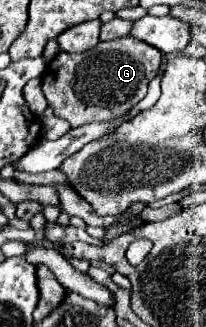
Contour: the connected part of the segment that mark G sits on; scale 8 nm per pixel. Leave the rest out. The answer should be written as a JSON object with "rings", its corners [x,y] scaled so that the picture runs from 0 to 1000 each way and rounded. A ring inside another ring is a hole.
{"rings":[[[626,110],[481,128],[461,147],[383,165],[286,159],[199,232],[209,287],[267,349],[316,361],[345,391],[442,373],[519,373],[597,355],[714,287],[723,251],[782,202],[782,171],[791,165],[762,159],[762,147],[723,147],[723,135],[684,135]]]}

